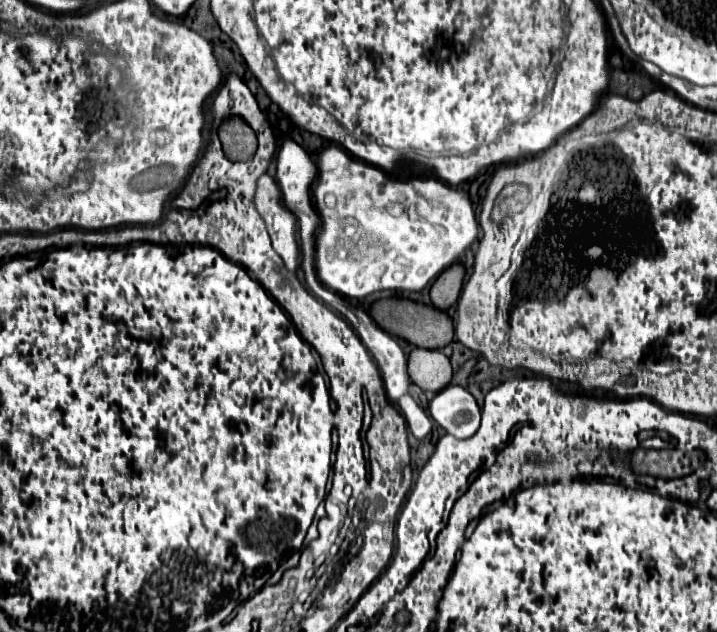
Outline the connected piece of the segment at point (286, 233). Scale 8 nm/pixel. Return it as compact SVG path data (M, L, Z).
M262 175L256 191L256 209L266 221L268 233L276 253L282 257L288 271L298 269L298 243L296 243L296 217L282 205L282 193L278 183L270 175Z

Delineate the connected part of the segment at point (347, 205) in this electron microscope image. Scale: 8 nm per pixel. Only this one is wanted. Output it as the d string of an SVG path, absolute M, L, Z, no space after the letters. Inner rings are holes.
M336 145L322 151L318 159L320 175L314 187L314 199L322 217L322 231L316 243L316 269L326 287L346 297L348 293L352 297L364 297L382 289L420 291L430 279L448 269L448 265L460 261L476 241L478 223L464 191L450 189L436 177L406 177L402 181L400 177L386 175L382 169L346 155Z

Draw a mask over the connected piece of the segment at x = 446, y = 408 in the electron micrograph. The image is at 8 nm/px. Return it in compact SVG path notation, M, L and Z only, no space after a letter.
M448 385L430 401L432 419L446 429L446 433L468 439L480 427L480 407L468 389Z

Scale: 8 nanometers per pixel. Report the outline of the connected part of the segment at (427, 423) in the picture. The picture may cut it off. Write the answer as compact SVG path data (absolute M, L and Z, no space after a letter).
M404 395L398 401L398 407L408 423L408 429L412 431L412 435L416 439L422 439L432 431L432 419L426 415L426 411L410 395Z

